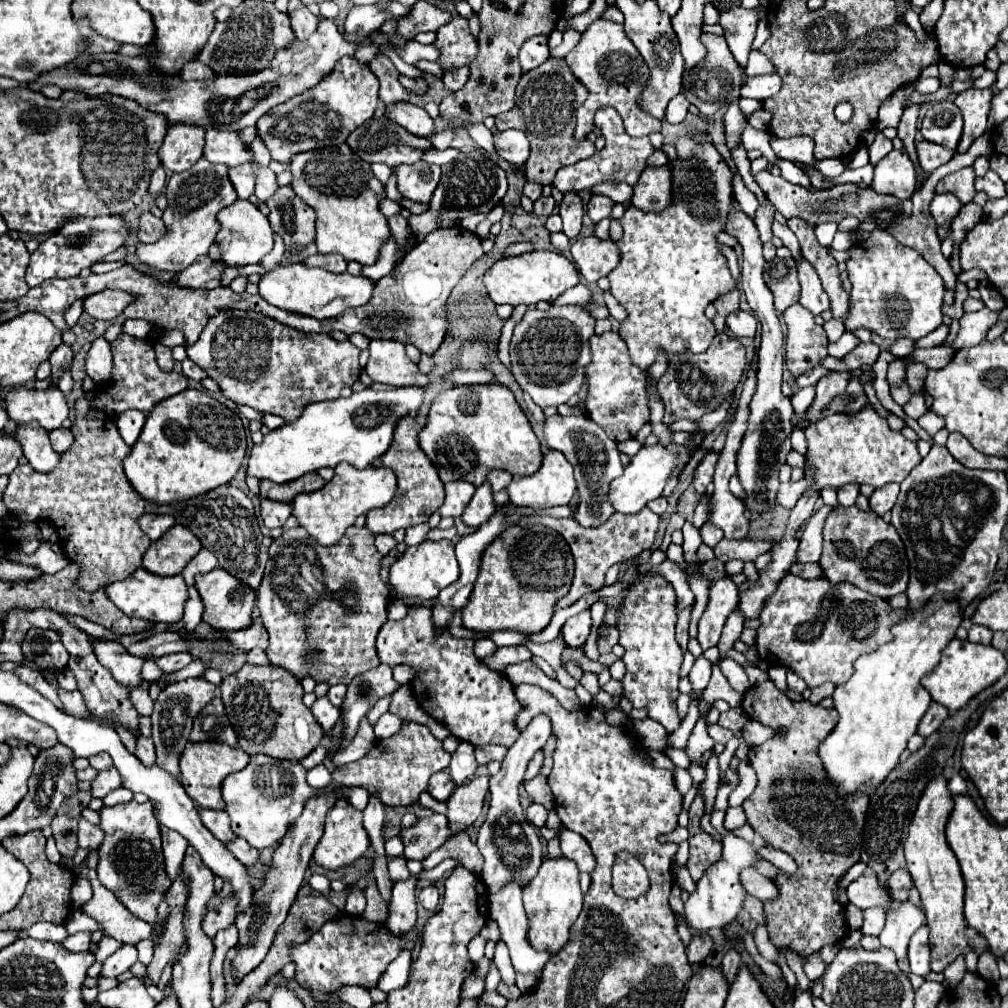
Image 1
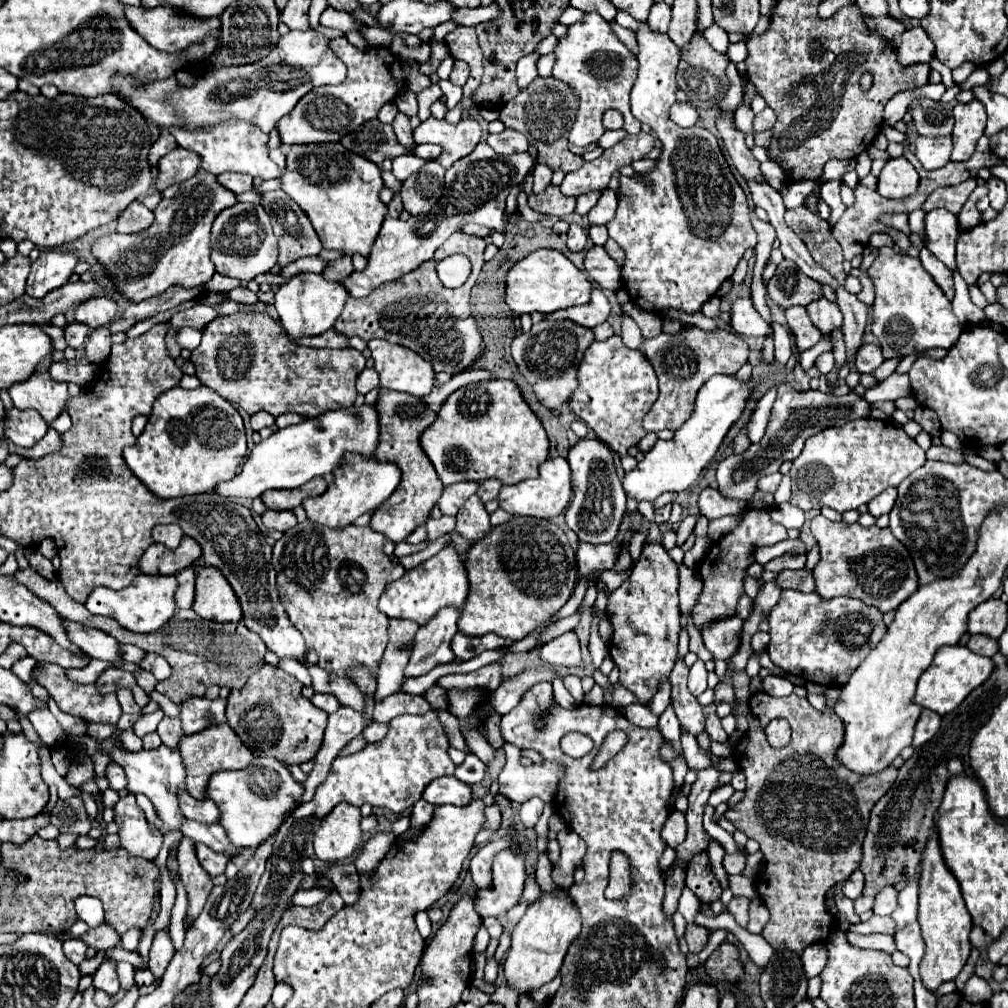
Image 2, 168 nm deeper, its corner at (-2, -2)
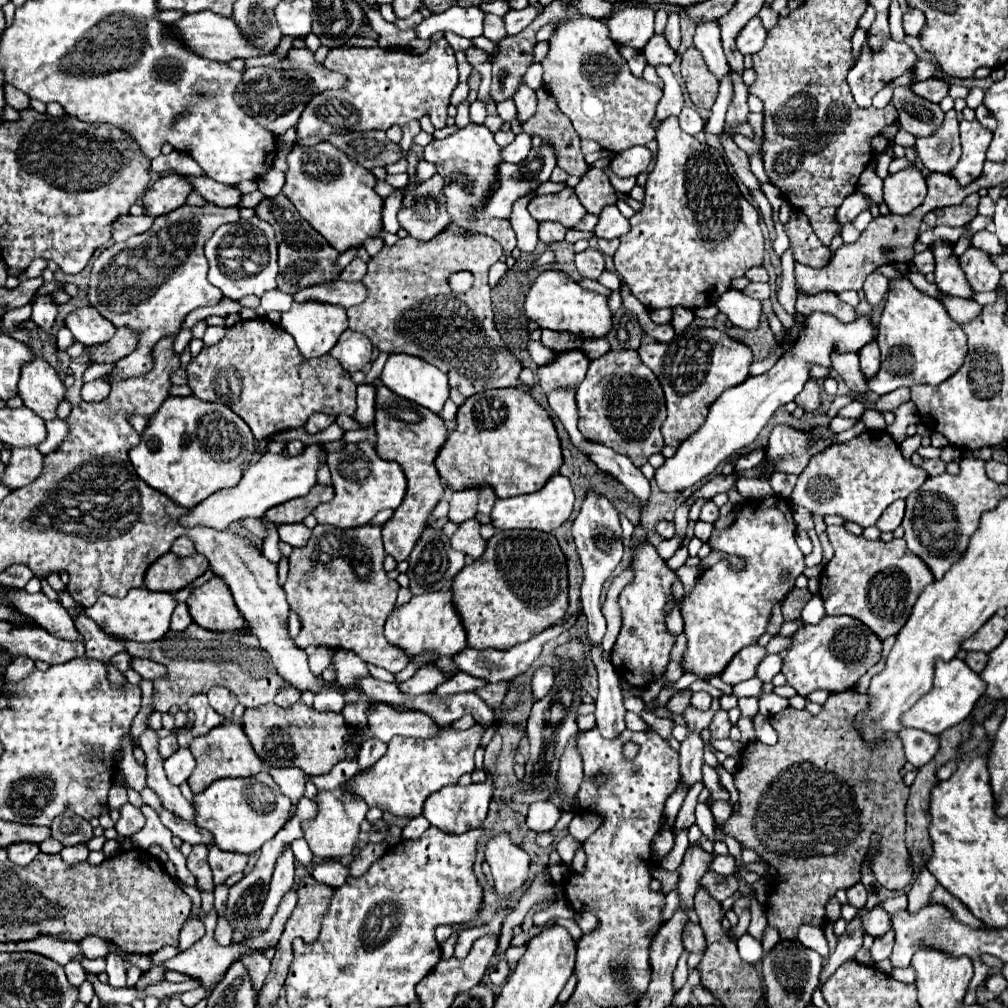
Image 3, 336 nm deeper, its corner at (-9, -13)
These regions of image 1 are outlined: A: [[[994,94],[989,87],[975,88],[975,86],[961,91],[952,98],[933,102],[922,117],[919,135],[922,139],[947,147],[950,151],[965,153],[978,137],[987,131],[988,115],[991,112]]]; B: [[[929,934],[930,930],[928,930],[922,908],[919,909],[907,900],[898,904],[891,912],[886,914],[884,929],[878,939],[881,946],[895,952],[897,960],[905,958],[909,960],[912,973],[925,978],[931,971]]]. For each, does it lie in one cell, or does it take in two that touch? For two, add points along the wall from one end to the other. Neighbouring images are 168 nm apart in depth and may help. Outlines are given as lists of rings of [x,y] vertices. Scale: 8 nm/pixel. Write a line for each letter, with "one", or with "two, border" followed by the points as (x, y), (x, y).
A: two, border (952, 97), (954, 104), (962, 115), (963, 121), (960, 138), (955, 147), (956, 150)
B: two, border (925, 924), (908, 940), (906, 957)

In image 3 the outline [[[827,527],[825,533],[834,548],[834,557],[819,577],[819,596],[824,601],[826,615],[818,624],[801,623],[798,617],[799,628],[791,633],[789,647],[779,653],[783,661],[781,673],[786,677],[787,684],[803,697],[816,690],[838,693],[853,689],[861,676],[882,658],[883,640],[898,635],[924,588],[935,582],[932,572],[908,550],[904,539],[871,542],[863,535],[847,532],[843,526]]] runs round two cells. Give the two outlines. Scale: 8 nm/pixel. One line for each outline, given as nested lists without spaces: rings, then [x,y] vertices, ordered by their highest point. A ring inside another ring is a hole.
[[[827,526],[825,533],[834,548],[834,557],[823,568],[819,577],[819,596],[824,601],[826,615],[847,615],[857,618],[877,634],[883,641],[891,635],[898,635],[908,621],[916,600],[924,588],[935,582],[935,578],[923,561],[908,550],[904,539],[880,540],[871,542],[863,535],[847,532],[843,526]]]
[[[824,615],[818,624],[801,623],[800,617],[797,621],[799,628],[791,633],[789,647],[779,655],[783,661],[781,673],[800,696],[816,690],[828,693],[851,690],[882,658],[883,641],[857,618]]]

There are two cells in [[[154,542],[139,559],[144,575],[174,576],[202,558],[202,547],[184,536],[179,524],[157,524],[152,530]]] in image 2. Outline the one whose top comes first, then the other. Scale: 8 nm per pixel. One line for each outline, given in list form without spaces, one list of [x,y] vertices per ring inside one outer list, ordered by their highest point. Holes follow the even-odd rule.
[[[157,524],[152,530],[152,537],[154,542],[174,550],[181,544],[184,532],[179,524]]]
[[[184,536],[177,549],[168,549],[153,542],[139,559],[139,570],[144,575],[174,576],[202,558],[202,547],[195,539]]]

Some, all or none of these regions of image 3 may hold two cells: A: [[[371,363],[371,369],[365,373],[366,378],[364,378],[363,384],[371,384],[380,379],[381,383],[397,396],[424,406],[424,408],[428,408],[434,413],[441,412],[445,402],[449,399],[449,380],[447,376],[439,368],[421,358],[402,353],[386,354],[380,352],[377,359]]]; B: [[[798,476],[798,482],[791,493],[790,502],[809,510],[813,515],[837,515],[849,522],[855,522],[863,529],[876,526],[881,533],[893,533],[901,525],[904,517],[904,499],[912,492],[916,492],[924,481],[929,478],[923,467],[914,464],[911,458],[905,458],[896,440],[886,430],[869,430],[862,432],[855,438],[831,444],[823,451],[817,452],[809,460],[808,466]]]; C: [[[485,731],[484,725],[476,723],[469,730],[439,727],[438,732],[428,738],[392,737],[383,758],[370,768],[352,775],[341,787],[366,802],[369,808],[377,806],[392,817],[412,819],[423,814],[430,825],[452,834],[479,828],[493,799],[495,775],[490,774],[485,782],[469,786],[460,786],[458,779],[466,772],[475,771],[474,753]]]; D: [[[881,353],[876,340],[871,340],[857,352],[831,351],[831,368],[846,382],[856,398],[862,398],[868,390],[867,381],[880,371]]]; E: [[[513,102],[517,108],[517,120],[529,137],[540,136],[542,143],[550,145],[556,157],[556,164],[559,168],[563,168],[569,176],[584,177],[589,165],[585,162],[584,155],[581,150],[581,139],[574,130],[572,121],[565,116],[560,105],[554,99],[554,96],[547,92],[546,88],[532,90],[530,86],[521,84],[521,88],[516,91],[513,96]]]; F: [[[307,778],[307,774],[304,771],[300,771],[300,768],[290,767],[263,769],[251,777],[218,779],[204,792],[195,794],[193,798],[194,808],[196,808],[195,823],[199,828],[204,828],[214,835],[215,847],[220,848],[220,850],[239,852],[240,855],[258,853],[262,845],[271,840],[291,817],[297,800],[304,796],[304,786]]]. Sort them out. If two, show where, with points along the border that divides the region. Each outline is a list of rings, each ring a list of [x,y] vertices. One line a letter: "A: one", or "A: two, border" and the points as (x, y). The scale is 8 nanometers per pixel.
A: two, border (389, 354), (379, 374), (379, 378)
B: two, border (903, 499), (898, 498), (892, 501), (875, 521), (875, 525)
C: two, border (457, 784), (450, 784), (434, 791), (425, 800), (422, 806), (422, 813)
D: two, border (859, 353), (859, 367), (866, 381)
E: two, border (535, 90), (535, 111), (522, 124)
F: two, border (268, 770), (271, 778), (289, 798), (293, 806)

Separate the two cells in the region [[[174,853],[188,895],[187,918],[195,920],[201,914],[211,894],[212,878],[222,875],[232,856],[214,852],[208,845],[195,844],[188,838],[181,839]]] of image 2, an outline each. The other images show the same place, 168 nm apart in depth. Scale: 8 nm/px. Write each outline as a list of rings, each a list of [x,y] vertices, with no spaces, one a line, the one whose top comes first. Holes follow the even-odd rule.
[[[188,838],[181,839],[174,853],[177,858],[179,871],[188,895],[187,918],[195,920],[201,914],[211,894],[214,884],[209,873],[202,869],[195,851],[196,844]]]
[[[196,844],[194,848],[202,869],[205,869],[205,872],[209,873],[211,878],[222,875],[225,872],[227,864],[229,864],[229,861],[232,859],[230,854],[214,852],[213,849],[210,849],[210,847],[205,844]]]

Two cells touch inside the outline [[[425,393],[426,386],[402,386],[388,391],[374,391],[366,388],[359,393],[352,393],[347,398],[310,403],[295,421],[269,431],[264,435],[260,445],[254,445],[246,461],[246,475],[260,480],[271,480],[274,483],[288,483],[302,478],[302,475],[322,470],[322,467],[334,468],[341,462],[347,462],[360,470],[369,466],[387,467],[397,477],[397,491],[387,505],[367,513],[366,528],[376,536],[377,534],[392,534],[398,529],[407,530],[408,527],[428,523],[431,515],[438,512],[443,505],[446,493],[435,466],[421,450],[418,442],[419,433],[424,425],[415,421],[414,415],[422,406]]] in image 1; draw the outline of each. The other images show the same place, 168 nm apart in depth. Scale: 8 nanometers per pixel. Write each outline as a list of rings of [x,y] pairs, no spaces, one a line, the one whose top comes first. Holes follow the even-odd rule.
[[[402,386],[388,391],[366,388],[347,398],[310,403],[295,421],[269,431],[260,445],[254,445],[246,461],[246,475],[288,483],[341,462],[360,470],[372,466],[374,459],[390,449],[400,419],[417,414],[425,393],[426,386]]]
[[[414,416],[400,419],[395,427],[390,449],[372,462],[372,466],[391,469],[398,481],[398,488],[391,502],[384,507],[369,511],[366,515],[366,528],[375,536],[377,534],[392,534],[398,529],[407,530],[408,527],[428,523],[431,515],[438,512],[443,505],[446,496],[443,481],[439,478],[433,463],[419,446],[418,436],[423,426],[415,421]]]

